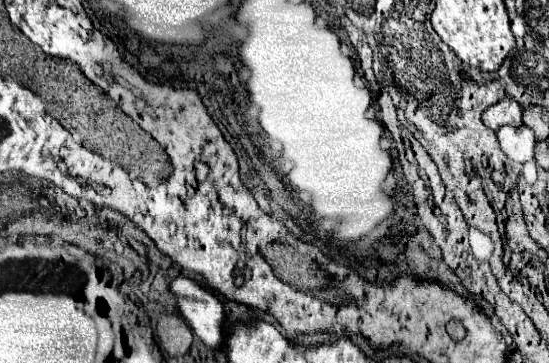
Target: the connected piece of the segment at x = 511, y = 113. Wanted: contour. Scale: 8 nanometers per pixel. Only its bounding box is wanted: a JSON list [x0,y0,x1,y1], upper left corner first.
[482,98,522,130]

